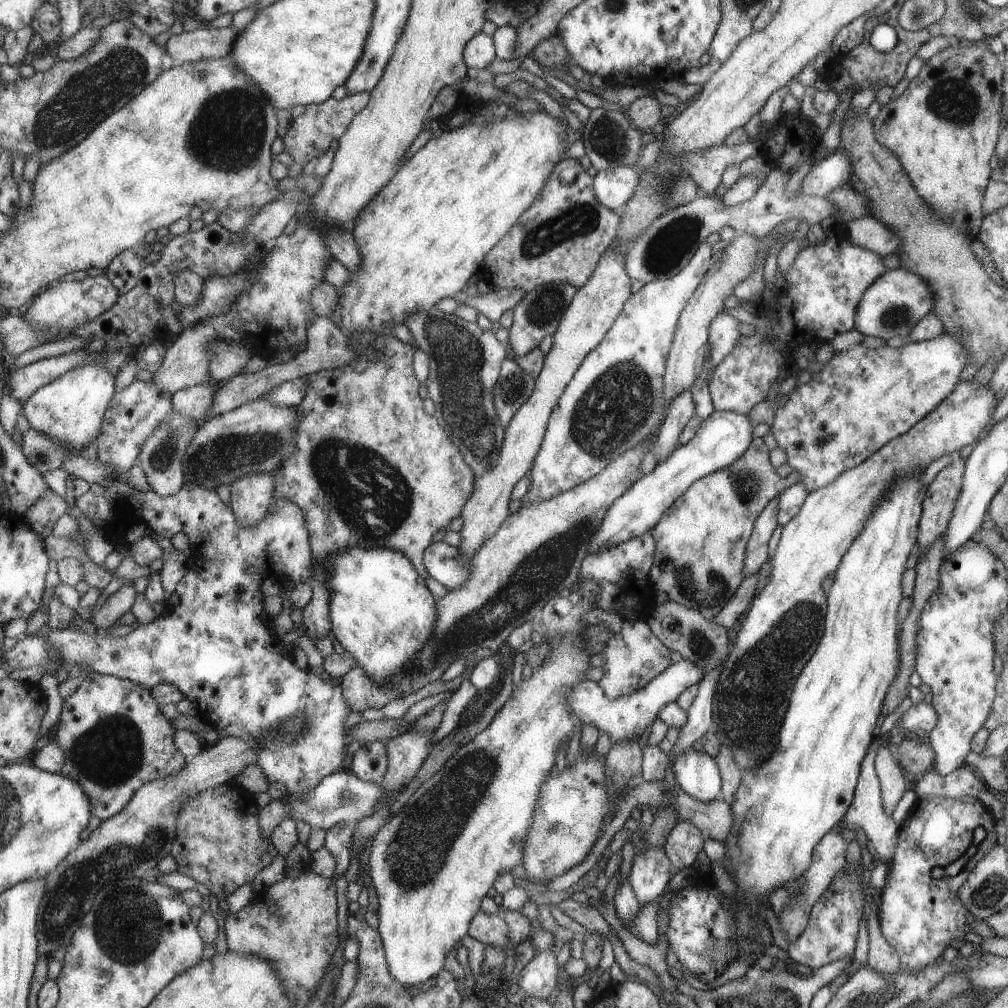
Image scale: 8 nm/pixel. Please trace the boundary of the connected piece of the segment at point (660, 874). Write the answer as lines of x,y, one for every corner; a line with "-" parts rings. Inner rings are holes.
662,848
641,850
633,856
629,886
639,904
647,904
664,894
673,870

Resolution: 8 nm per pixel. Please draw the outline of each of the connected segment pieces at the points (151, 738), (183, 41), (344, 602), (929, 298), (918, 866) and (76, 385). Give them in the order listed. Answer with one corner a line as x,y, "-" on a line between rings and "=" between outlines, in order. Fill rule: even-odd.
91,673
76,689
65,699
63,714
61,716
56,742
63,748
67,760
62,772
73,776
83,784
89,792
93,802
93,815
99,816
103,821
119,815
127,804
135,797
135,792
143,784
161,776
171,775
182,769
187,759
175,749
174,726
165,720
149,690
141,688
133,680
121,679
114,675
=
231,25
225,28
203,26
193,32
171,34
164,48
170,53
174,65
205,58
222,58
231,50
237,34
239,32
=
349,548
341,556
335,556
334,575
331,576
331,593
330,635
345,649
345,653
351,655
351,658
355,660
356,667
361,668
366,676
377,684
387,684
389,680
393,680
395,675
419,654
419,650
423,650
427,643
434,640
435,631
438,630
438,610
435,610
435,600
433,600
431,592
425,588
425,582
419,578
419,574
411,562
397,550
391,548
=
903,268
886,270
863,292
855,312
855,328
852,330
884,341
894,336
909,336
915,324
933,309
933,290
925,280
=
975,796
961,798
918,798
909,814
902,821
897,834
897,844
893,852
892,862
888,864
885,885
882,887
879,901
879,929
885,941
897,952
900,971
907,974
922,971
927,964
935,964
942,958
943,951
953,940
961,940
967,933
965,926
975,920
970,910
958,900
957,888
962,887
970,871
981,860
985,852
996,845
992,813
-
981,826
986,836
972,848
972,835
975,828
-
940,867
944,876
939,880
931,878
931,869
=
99,362
77,366
39,388
27,402
22,403
22,412
30,427
65,444
75,444
75,450
81,450
93,440
97,441
111,400
118,391
117,383
115,372
111,372
111,368
103,368

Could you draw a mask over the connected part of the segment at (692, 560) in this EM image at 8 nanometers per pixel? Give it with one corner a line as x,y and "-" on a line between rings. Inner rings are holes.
755,438
743,456
739,456
731,465
695,480
679,496
678,501
671,504
655,527
651,528
655,554
650,568
650,580
654,591
664,592
669,601
697,610
706,619
715,616
741,586
751,526
754,526
758,516
776,495
796,483
795,472
791,472
786,478
779,478
775,474
773,466
767,460
767,446
762,438

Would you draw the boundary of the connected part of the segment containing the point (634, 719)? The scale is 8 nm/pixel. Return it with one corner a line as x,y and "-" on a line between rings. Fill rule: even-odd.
682,659
675,664
670,664
658,676
647,682
643,688
635,690
629,696
621,696
615,700
609,700
603,696
601,688
595,682
581,680
565,688
567,692
563,694
566,700
566,707
571,716
575,716
582,724
593,724
601,734
609,736
611,742
621,742
627,738
640,738
645,730
645,726
655,719
657,712
667,704
674,702
677,696
702,678
703,668
697,664

